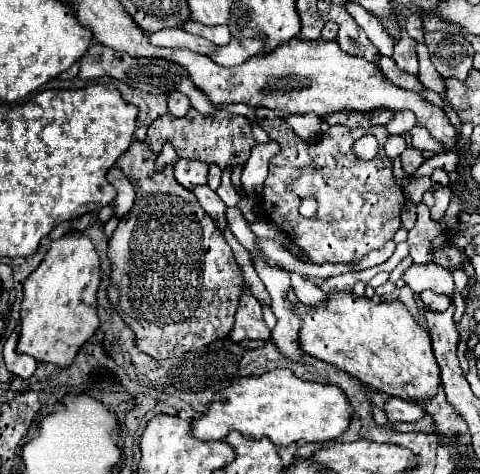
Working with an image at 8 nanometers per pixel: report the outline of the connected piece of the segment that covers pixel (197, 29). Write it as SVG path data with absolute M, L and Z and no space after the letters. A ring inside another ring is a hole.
M190 20L190 22L186 22L184 30L190 32L190 34L208 38L210 42L214 42L218 46L226 46L232 40L232 34L230 34L230 30L226 26L204 26L204 24L198 24L198 22Z

